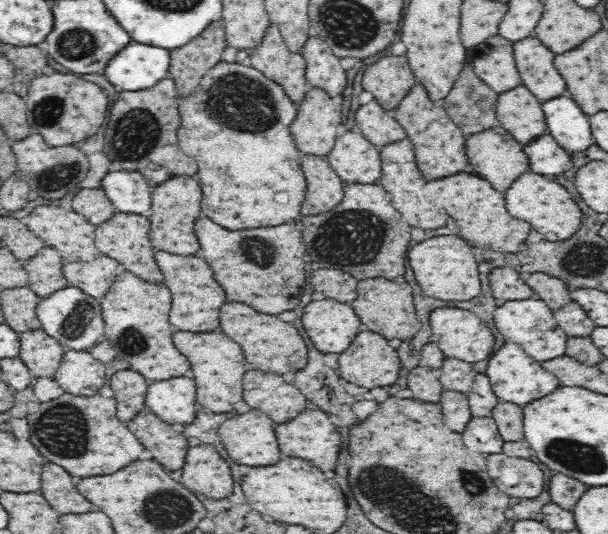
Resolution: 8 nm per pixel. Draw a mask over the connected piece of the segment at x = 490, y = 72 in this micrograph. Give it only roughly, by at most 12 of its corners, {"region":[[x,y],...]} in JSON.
{"region":[[514,42],[470,49],[470,65],[499,94],[522,85]]}

